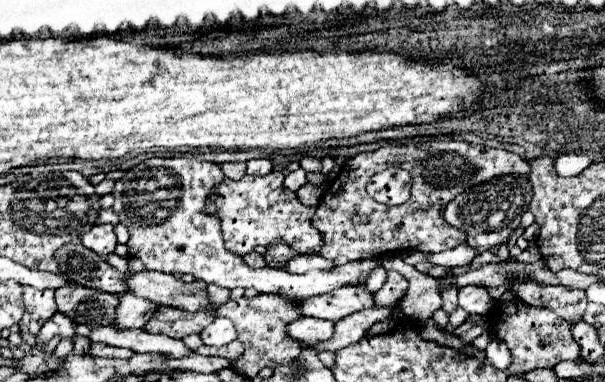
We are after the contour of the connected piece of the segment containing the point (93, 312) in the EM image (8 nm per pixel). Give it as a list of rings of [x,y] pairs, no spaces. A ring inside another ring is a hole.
[[[63,286],[55,290],[57,310],[69,316],[75,324],[89,324],[91,328],[113,324],[117,300],[119,298],[115,294],[85,286]]]

